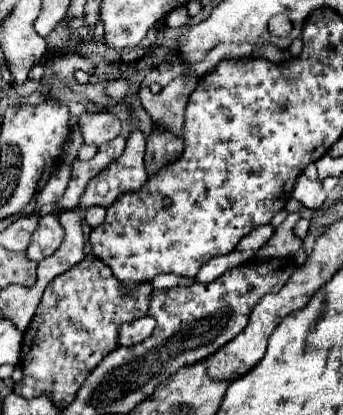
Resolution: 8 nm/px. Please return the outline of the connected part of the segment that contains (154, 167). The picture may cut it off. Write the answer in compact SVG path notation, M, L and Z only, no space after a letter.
M151 133L147 139L147 151L145 151L145 169L147 175L157 175L163 167L167 167L171 161L177 161L183 151L183 141L177 139L173 133Z

